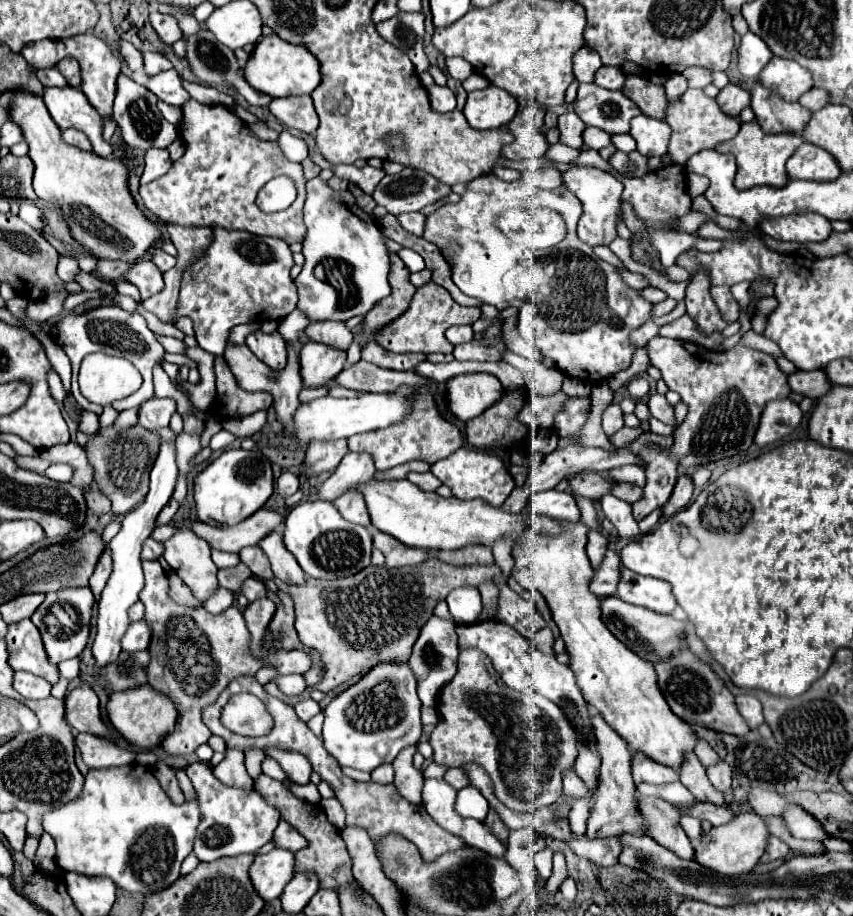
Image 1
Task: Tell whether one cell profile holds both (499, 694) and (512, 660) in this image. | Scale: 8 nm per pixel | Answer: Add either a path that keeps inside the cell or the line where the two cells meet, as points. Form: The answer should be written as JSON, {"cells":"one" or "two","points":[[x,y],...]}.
{"cells":"two","points":[[460,649],[480,649],[480,652],[490,657],[495,671],[509,689],[525,693]]}

